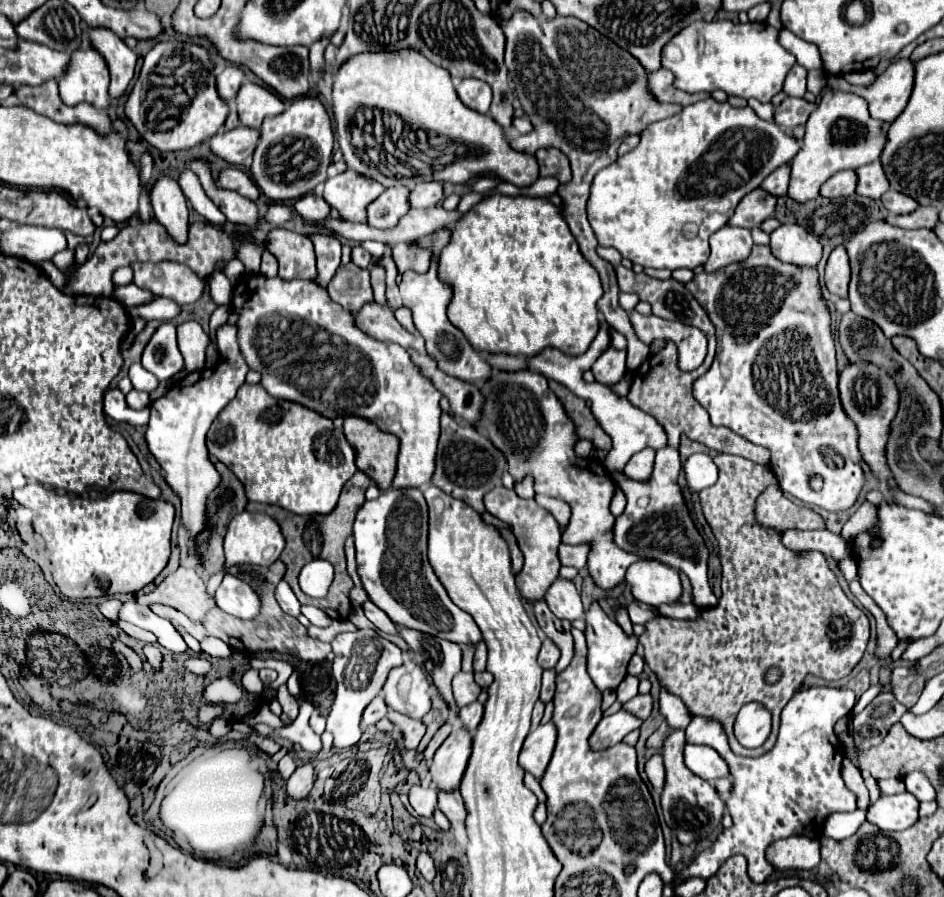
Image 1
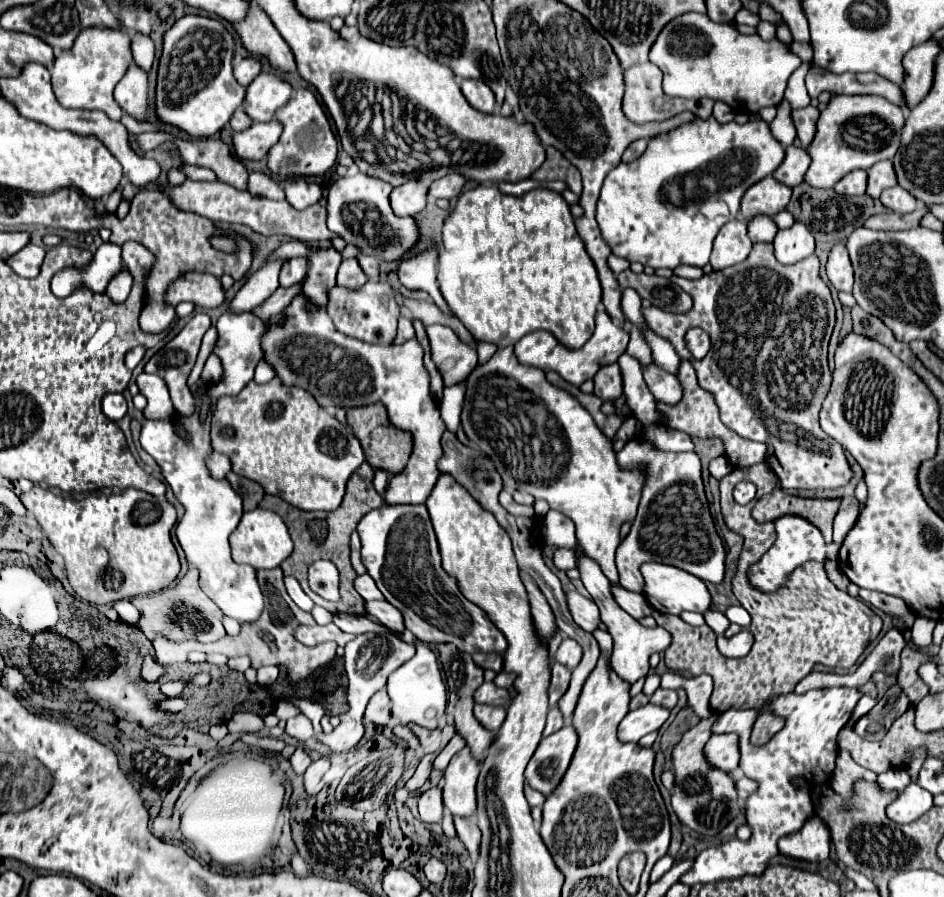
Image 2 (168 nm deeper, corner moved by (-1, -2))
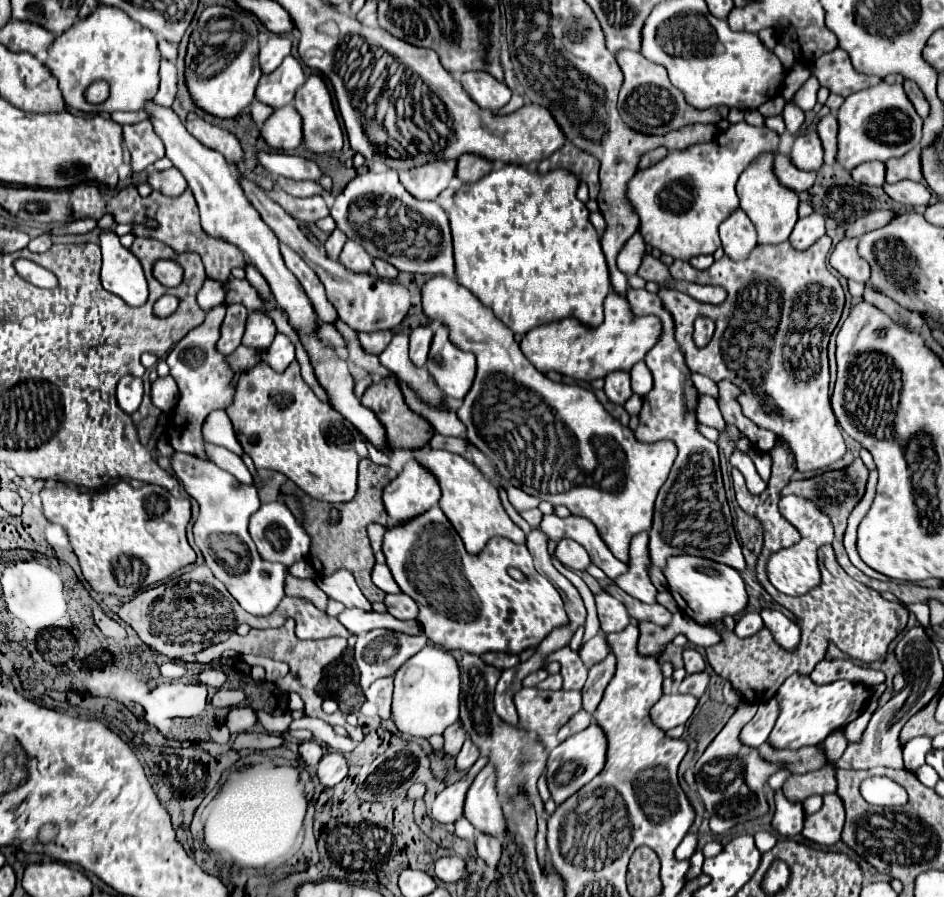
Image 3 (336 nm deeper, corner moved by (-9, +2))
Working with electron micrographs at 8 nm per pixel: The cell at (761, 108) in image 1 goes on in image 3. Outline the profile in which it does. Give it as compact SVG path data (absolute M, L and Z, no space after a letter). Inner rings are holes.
M785 104L783 108L783 118L785 118L785 124L787 124L787 130L791 134L797 134L801 124L805 122L805 112L793 104Z

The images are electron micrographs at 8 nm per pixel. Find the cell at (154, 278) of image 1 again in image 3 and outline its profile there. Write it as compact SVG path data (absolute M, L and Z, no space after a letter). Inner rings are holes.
M231 278L225 284L225 288L227 288L227 304L239 302L247 310L263 310L265 304L263 304L259 292L247 280L235 280L235 278Z

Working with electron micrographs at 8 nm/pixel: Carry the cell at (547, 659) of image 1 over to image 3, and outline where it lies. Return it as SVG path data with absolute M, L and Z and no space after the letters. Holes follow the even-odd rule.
M599 632L597 636L593 636L583 648L581 648L581 660L587 664L587 666L593 666L601 660L605 660L605 656L609 654L609 644L607 644L607 638L603 632Z

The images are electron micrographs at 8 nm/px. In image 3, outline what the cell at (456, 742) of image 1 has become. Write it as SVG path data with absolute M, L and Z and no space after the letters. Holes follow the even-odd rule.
M491 764L475 776L475 782L467 792L465 818L483 834L505 836L505 814L495 790L495 772Z

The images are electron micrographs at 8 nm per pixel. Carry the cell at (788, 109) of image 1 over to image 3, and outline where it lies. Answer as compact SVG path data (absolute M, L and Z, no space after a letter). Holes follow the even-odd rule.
M833 114L825 116L817 124L817 132L819 132L823 148L825 148L825 164L835 166L835 158L837 158L837 118Z

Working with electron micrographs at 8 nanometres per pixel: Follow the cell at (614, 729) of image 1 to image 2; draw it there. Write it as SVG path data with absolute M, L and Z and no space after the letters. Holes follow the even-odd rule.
M653 704L631 710L619 722L617 738L621 742L637 742L641 736L645 736L649 732L657 732L667 718L669 718L669 710L665 710L661 706L653 706Z

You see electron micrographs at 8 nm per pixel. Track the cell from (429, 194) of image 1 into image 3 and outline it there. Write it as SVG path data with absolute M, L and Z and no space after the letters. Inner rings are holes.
M463 154L457 164L457 178L461 182L477 182L485 174L489 174L493 168L493 162L477 156L477 154Z

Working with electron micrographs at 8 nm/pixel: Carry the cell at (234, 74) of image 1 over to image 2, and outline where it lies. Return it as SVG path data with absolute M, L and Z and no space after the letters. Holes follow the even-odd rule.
M245 58L239 66L233 68L233 76L241 86L249 86L251 80L261 72L261 62L257 58Z

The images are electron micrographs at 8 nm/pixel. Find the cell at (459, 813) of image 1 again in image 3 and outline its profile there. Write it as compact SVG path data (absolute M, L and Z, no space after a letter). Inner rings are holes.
M479 834L479 838L477 838L477 852L487 862L487 866L497 868L497 860L501 856L501 840L493 838L493 836Z

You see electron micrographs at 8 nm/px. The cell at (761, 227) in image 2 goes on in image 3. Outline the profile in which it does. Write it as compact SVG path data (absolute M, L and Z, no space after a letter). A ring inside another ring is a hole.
M763 152L763 156L757 156L757 160L749 164L749 168L739 176L739 182L737 182L737 194L741 200L741 208L751 218L757 230L757 244L785 242L797 222L799 196L791 188L785 188L781 182L777 182L777 176L773 172L773 158L775 154Z

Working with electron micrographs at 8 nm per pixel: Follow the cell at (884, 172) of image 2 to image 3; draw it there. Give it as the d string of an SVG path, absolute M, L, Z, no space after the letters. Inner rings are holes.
M913 148L901 158L891 158L887 164L887 182L899 182L899 180L923 180L921 172L921 148Z

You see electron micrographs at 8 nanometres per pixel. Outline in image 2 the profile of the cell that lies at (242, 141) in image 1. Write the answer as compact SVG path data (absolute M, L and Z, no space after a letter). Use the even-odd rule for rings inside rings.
M277 120L265 124L253 122L247 130L233 134L233 152L239 160L263 160L279 136L281 124Z

